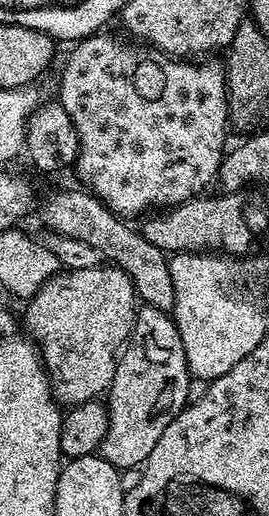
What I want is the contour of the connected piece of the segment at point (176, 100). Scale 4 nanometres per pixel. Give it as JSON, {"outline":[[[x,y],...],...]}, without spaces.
{"outline":[[[98,33],[89,35],[80,40],[77,47],[65,59],[65,68],[61,71],[61,95],[59,102],[63,109],[67,109],[67,117],[75,125],[75,133],[79,137],[79,153],[75,164],[75,172],[82,179],[84,186],[92,194],[96,195],[105,206],[110,207],[115,214],[122,217],[129,215],[144,216],[150,209],[168,209],[178,207],[181,203],[186,203],[188,199],[198,198],[201,191],[210,182],[217,178],[217,171],[221,167],[221,161],[227,154],[225,147],[225,134],[231,131],[231,120],[229,118],[229,94],[225,84],[225,68],[216,58],[209,57],[204,61],[186,61],[178,59],[172,55],[165,55],[156,47],[142,45],[137,41],[130,41],[128,38],[116,39],[113,35]]]}

